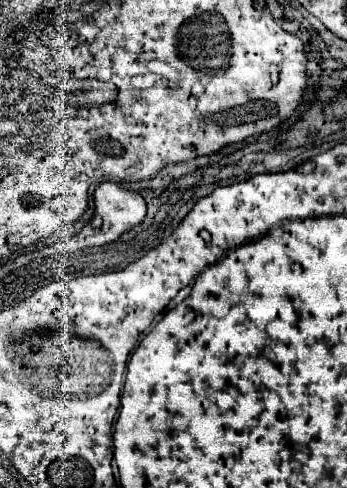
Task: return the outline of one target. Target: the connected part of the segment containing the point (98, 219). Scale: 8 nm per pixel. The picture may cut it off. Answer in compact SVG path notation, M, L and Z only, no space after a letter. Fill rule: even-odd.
M103 182L99 184L99 188L103 188L103 196L99 196L99 192L95 192L95 216L91 220L91 224L87 224L75 238L73 238L73 252L75 250L83 250L83 248L91 248L91 246L105 246L113 240L117 240L123 232L131 230L133 226L141 224L145 214L147 214L147 206L145 200L131 190L125 190L113 182Z

